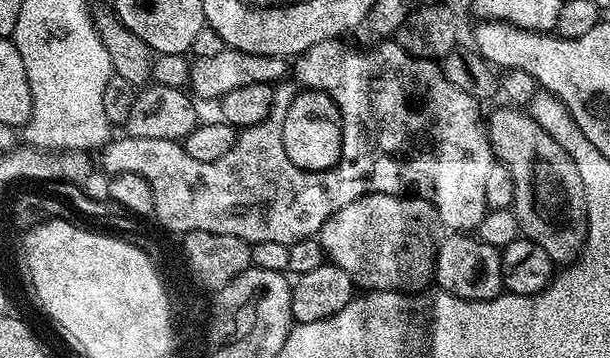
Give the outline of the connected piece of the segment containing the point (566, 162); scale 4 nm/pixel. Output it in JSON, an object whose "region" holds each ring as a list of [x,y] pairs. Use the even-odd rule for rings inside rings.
{"region":[[[507,107],[508,109],[496,109],[492,114],[487,114],[486,128],[488,141],[492,144],[492,152],[499,164],[508,168],[512,175],[516,199],[514,212],[518,222],[518,229],[525,237],[529,237],[550,259],[560,267],[567,266],[577,261],[584,251],[584,244],[588,242],[588,210],[584,204],[584,184],[582,175],[578,175],[576,161],[550,139],[542,127],[533,119],[531,112],[520,107]]]}

